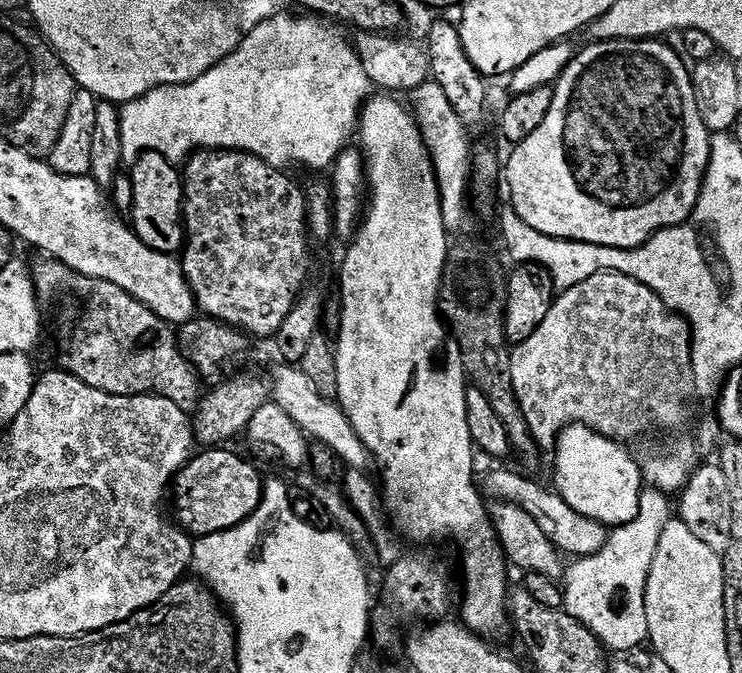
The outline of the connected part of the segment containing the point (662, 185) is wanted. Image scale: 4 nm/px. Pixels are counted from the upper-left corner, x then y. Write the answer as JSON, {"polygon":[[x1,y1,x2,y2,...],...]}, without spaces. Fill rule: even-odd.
{"polygon":[[663,39,647,40,601,40,589,43,575,53,568,65,564,67,558,83,555,85,554,106,550,106,550,114,546,114,542,126,530,134,521,144,511,149,512,157,506,160,506,184,512,191,511,211,526,226,559,240,577,240,583,244,596,244,600,248,640,248,653,234,663,228,672,228,676,224,685,224,692,216,700,197,700,187,711,161,712,137,702,118,702,110,698,106,696,88,692,84,692,72,684,65,684,60]]}

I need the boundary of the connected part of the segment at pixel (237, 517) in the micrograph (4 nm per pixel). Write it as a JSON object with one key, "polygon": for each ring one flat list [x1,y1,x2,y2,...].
{"polygon":[[219,446,197,451,175,476,174,520,193,538,219,532,231,533,234,526,254,514,260,499,264,497,265,477,260,477,259,470,246,457,236,452,227,452,226,449]]}

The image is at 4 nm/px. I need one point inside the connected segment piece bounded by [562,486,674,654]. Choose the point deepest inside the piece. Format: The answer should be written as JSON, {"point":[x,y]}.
{"point":[606,591]}

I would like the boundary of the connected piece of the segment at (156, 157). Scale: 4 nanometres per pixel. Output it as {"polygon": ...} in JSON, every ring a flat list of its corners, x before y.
{"polygon":[[143,152,132,168,132,220,130,227,136,237,150,250,176,254,186,243,184,227,184,181,173,161,157,152]]}

